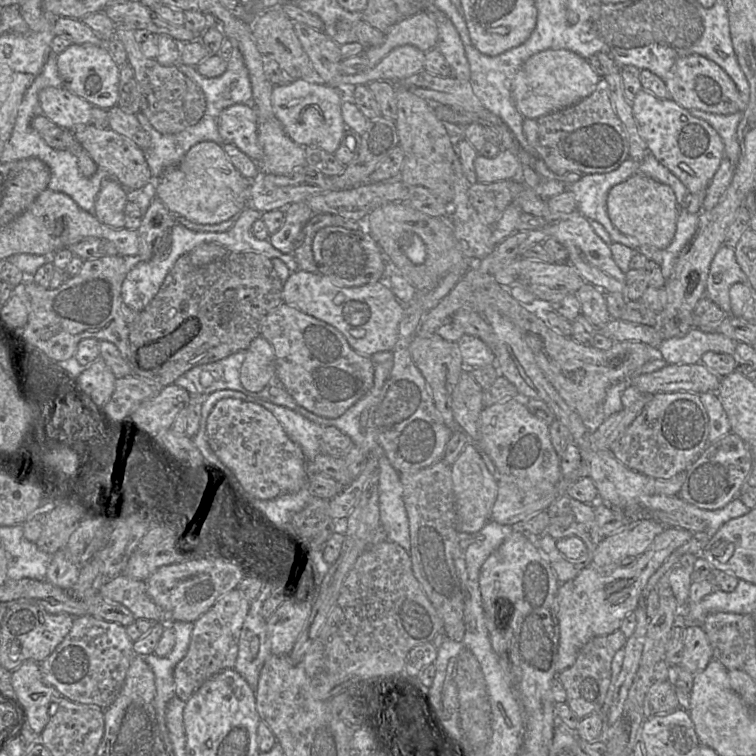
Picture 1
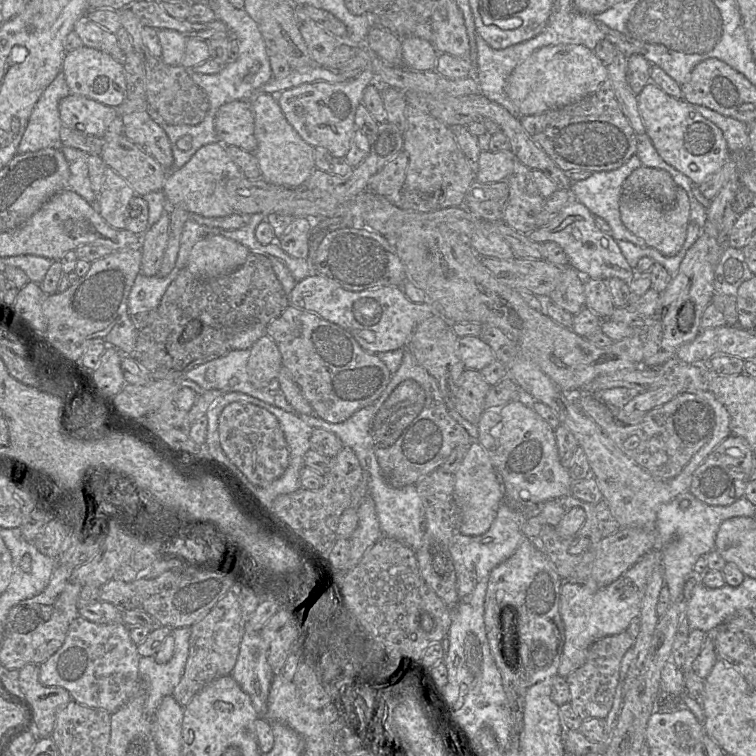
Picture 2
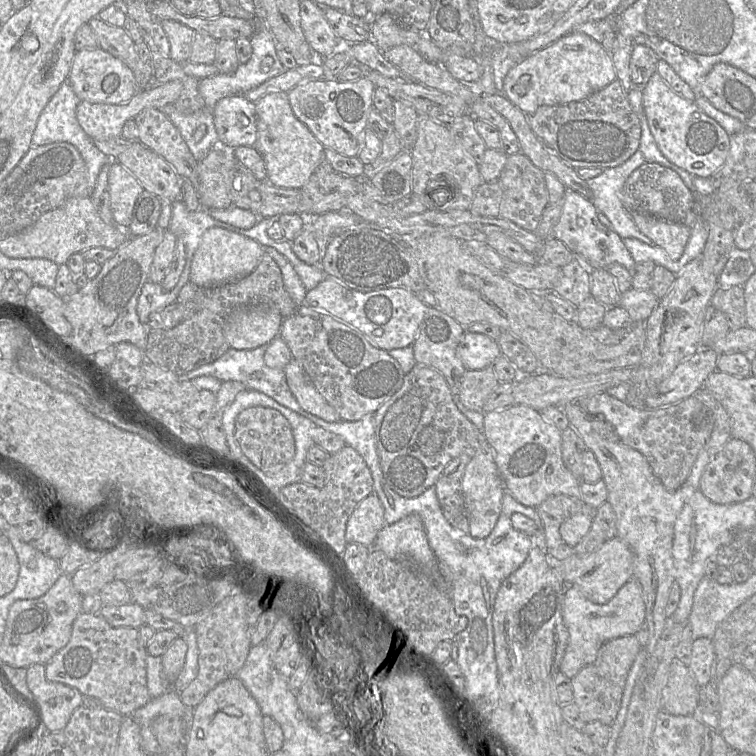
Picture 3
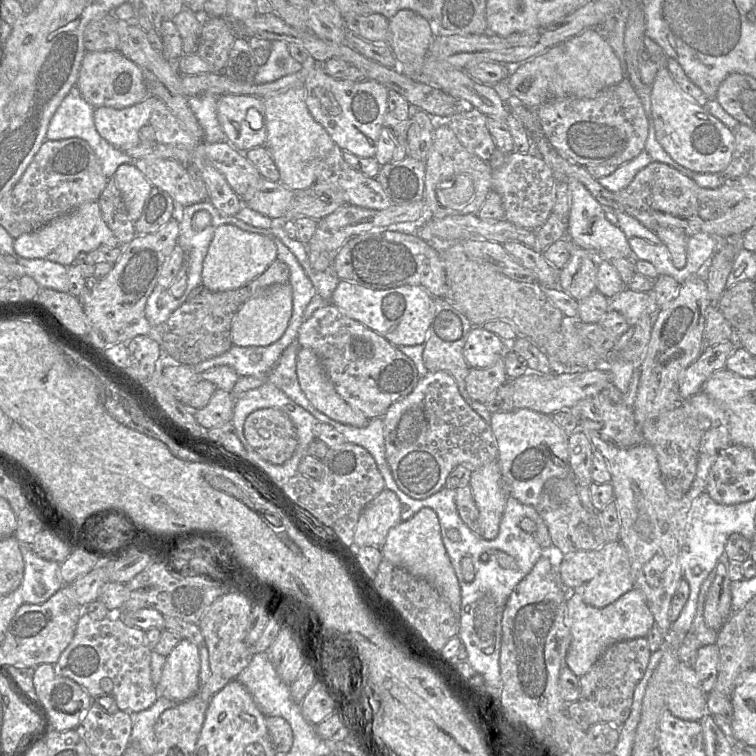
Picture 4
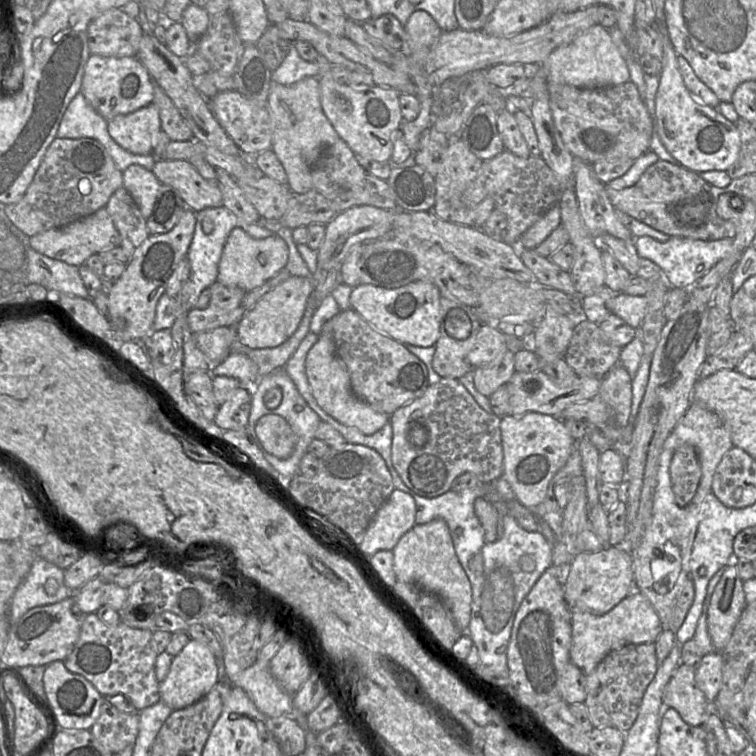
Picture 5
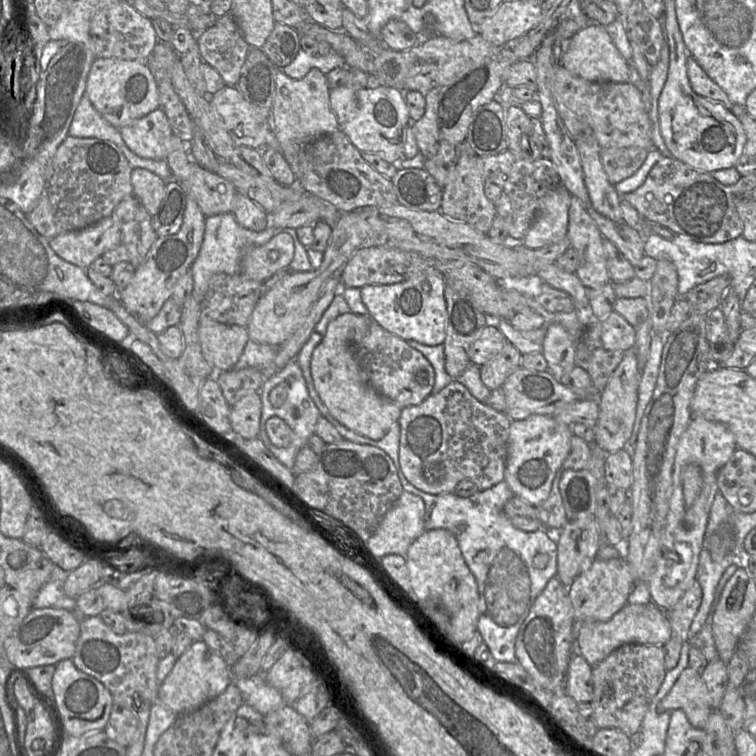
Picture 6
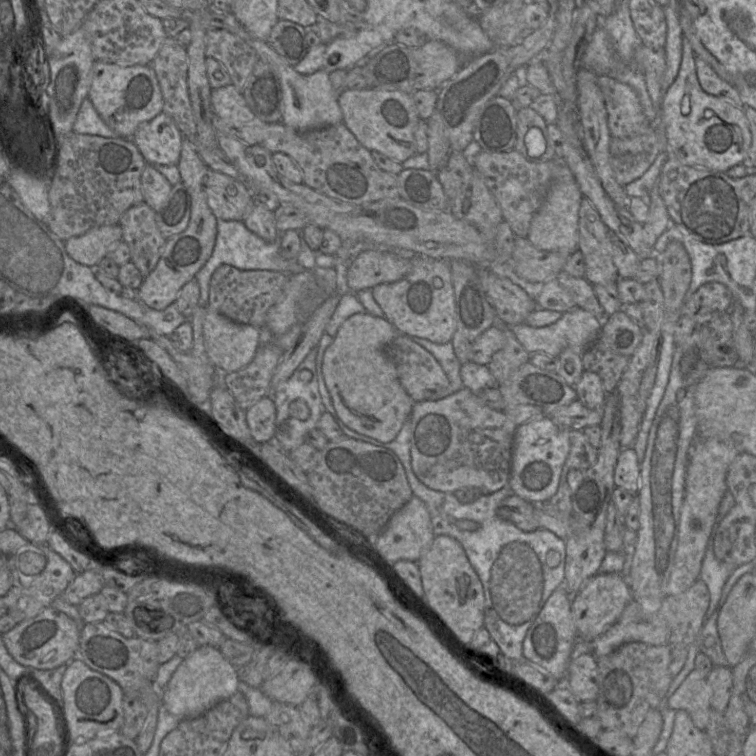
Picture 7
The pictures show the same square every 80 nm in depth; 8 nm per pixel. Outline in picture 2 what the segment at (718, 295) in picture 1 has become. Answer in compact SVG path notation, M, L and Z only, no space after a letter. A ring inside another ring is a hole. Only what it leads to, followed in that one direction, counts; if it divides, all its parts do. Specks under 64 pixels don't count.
M727 246L715 268L714 291L736 297L740 285L753 276L742 249Z

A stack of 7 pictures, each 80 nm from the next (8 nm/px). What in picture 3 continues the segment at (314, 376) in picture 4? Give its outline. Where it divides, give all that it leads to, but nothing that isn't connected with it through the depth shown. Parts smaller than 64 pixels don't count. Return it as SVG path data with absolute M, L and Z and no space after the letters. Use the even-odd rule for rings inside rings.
M291 359L284 367L287 384L301 408L329 422L339 422L340 416L309 380L300 364Z

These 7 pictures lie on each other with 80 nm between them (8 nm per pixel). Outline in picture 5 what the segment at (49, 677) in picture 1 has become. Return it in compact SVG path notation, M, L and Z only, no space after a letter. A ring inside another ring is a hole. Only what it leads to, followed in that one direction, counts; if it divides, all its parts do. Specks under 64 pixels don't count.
M95 613L86 614L74 649L63 663L70 672L91 682L102 696L122 694L142 710L161 700L155 673L158 654L151 647L151 637L151 630L132 628L122 622L106 625Z

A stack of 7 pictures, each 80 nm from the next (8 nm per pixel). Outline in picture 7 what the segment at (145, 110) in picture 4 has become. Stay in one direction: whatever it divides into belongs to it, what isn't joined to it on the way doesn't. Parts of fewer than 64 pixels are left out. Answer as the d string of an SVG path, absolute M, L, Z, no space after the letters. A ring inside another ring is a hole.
M161 112L138 126L130 138L147 164L176 166L185 140L173 119Z

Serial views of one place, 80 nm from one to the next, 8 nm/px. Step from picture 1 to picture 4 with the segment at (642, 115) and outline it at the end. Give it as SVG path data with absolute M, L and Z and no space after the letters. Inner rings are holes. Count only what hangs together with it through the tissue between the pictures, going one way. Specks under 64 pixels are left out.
M666 66L658 70L651 84L650 97L656 138L674 161L693 172L699 173L720 173L727 167L734 150L733 130L710 114L705 106L690 99L676 84Z

